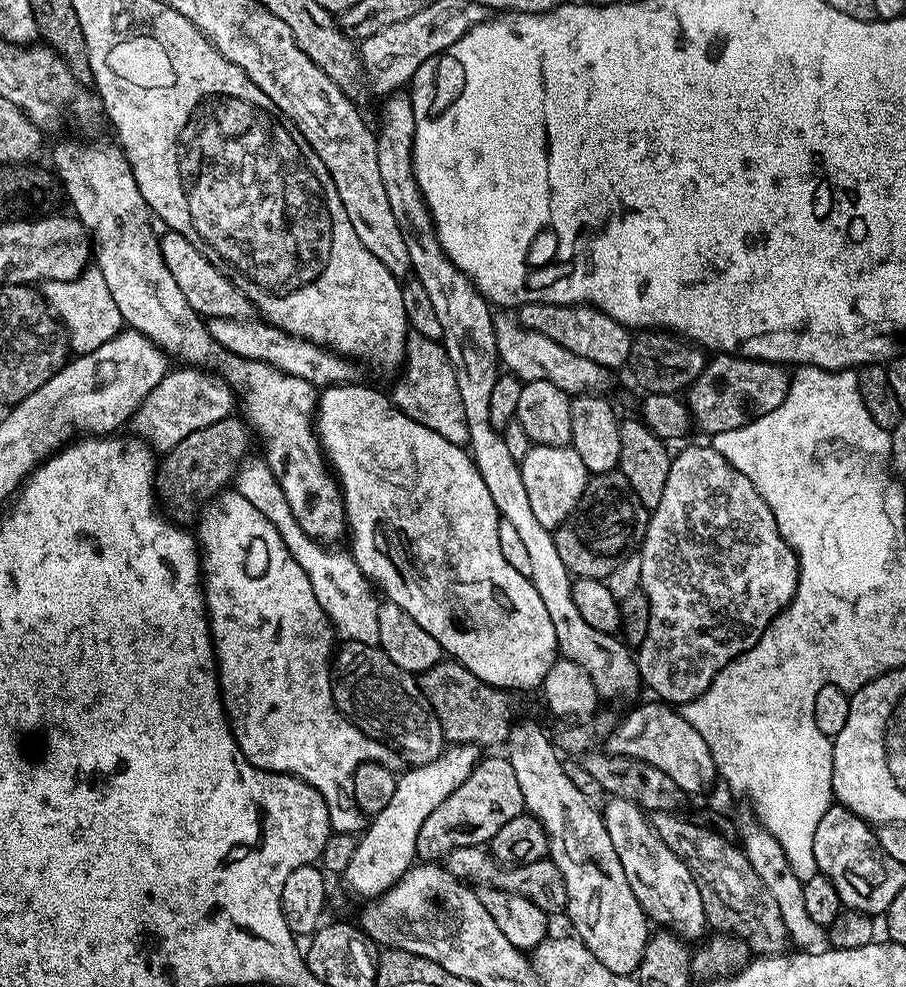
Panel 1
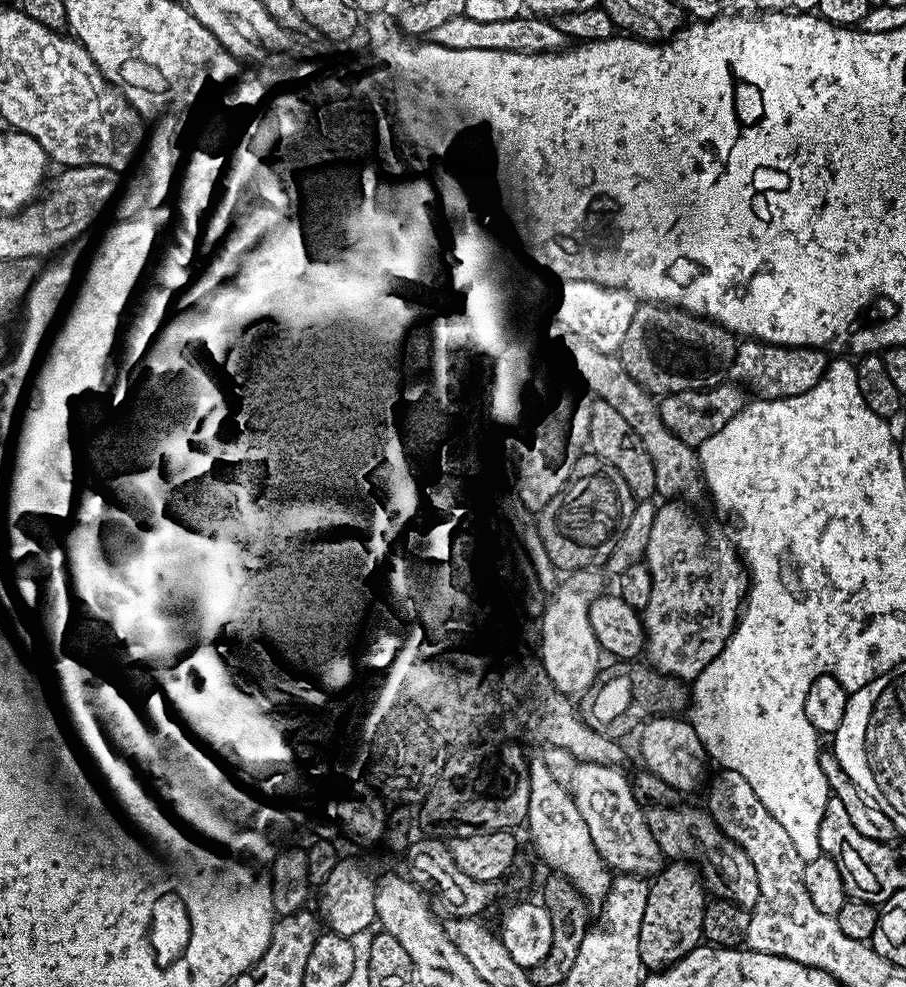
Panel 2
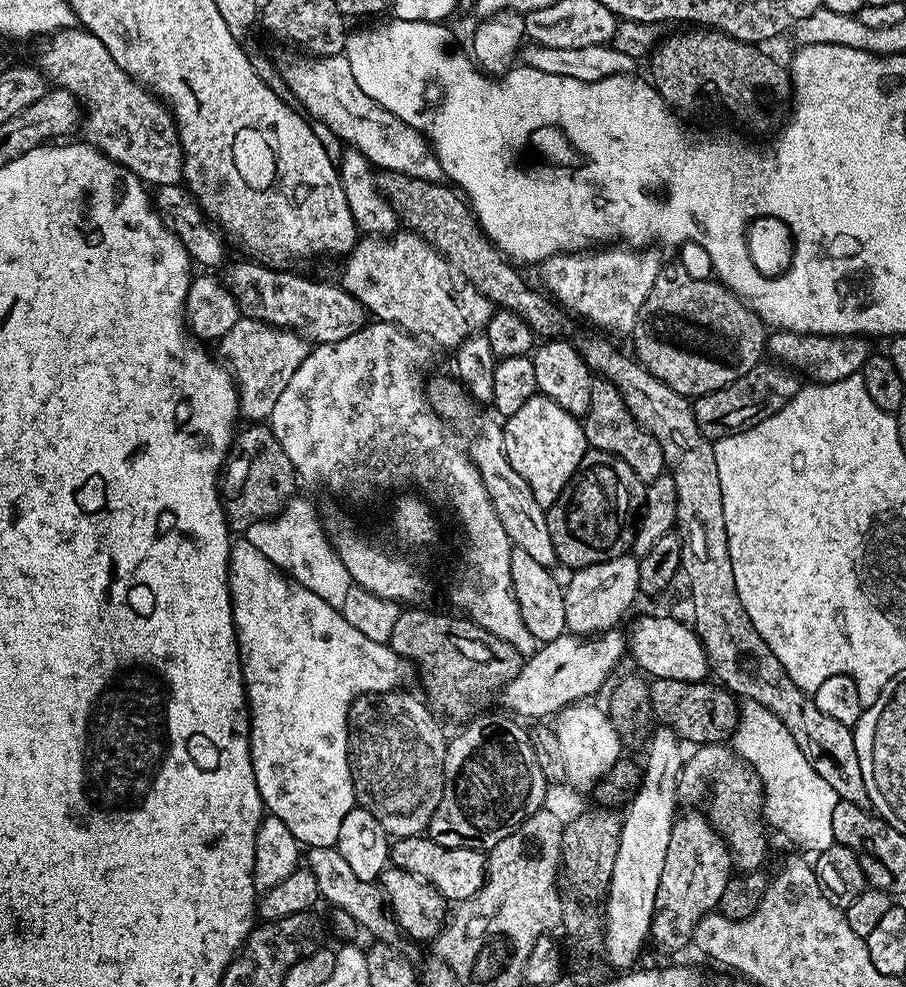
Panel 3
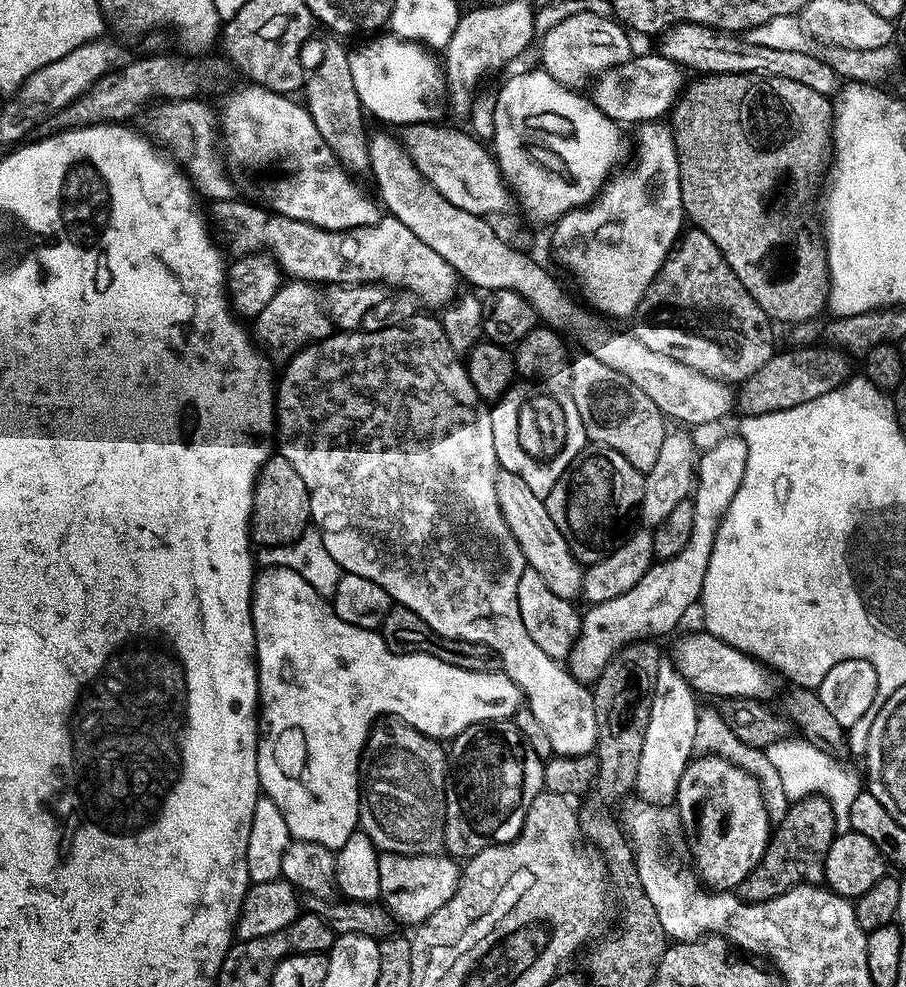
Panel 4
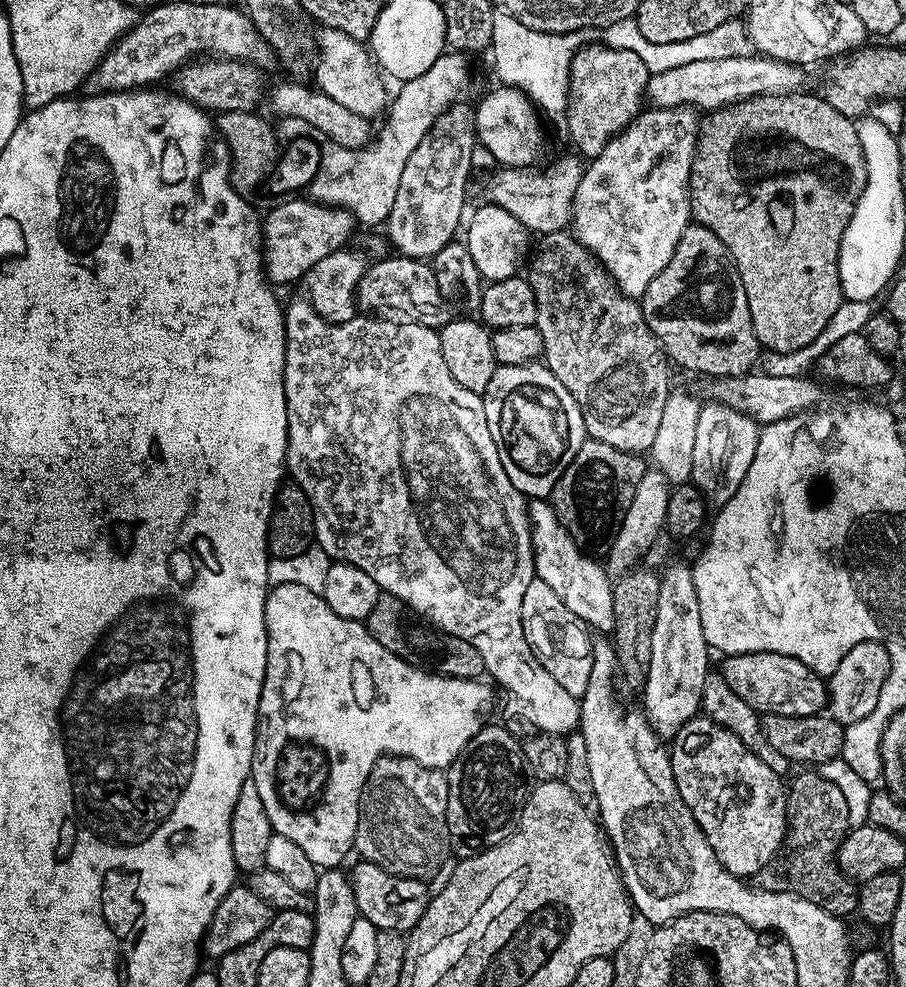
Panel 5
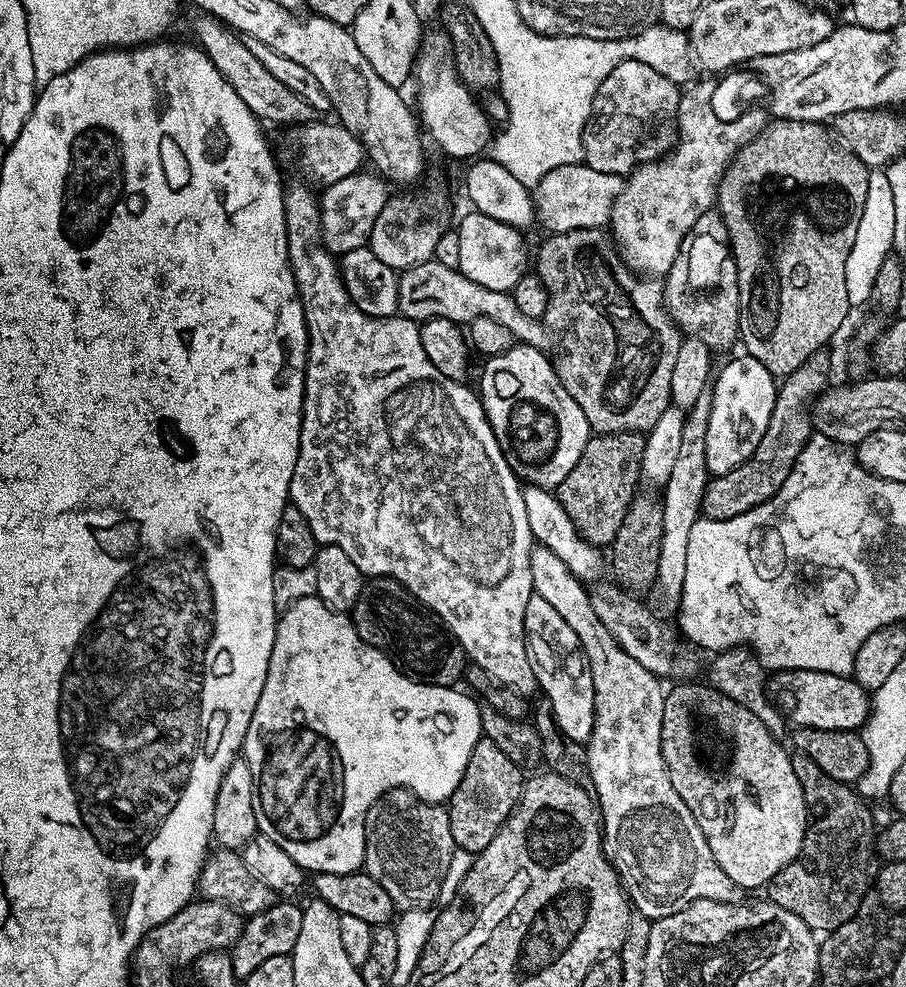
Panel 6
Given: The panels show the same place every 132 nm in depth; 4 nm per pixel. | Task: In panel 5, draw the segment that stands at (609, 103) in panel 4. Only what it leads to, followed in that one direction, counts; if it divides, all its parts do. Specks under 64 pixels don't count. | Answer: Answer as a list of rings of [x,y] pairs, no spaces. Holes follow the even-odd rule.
[[[763,54],[743,56],[742,58],[710,58],[707,62],[690,62],[686,66],[674,66],[674,70],[652,72],[648,78],[646,100],[658,108],[693,108],[696,110],[715,110],[733,104],[735,100],[745,100],[751,96],[764,96],[768,92],[787,94],[801,91],[804,80],[803,67],[771,59]]]

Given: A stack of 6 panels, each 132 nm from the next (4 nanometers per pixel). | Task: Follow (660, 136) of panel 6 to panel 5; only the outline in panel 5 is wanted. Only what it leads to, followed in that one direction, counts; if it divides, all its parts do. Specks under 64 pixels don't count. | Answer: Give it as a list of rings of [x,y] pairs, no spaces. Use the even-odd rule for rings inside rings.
[[[585,46],[576,51],[568,75],[568,136],[577,148],[575,151],[584,158],[602,154],[604,147],[635,116],[640,115],[646,100],[650,75],[642,58],[638,58],[638,54],[630,50],[607,46],[592,47]]]

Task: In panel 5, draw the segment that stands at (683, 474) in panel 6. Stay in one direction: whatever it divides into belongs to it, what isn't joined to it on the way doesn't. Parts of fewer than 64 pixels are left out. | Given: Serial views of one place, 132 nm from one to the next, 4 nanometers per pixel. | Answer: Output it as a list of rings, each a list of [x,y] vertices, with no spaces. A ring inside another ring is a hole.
[[[672,564],[660,576],[658,622],[654,622],[650,666],[642,689],[642,711],[657,736],[675,737],[676,731],[701,711],[702,686],[706,686],[710,671],[708,655],[710,649],[702,634],[702,614],[692,568],[689,565]]]

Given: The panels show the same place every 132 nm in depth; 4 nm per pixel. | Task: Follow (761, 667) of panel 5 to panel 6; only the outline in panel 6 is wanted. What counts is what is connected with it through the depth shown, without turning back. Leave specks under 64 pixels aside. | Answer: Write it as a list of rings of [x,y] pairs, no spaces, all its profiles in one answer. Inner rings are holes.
[[[818,670],[772,672],[766,692],[793,725],[818,730],[860,730],[870,715],[870,692],[851,675],[822,673]]]

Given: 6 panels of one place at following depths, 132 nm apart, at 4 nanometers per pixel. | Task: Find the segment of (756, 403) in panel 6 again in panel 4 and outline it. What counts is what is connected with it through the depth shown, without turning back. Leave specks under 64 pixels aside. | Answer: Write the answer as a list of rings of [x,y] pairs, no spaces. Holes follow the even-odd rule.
[[[732,434],[732,436],[724,436],[708,453],[701,455],[699,457],[698,463],[696,465],[696,478],[694,481],[694,499],[692,500],[692,509],[694,510],[694,526],[692,527],[692,533],[690,534],[690,542],[686,546],[682,546],[682,551],[678,554],[674,554],[674,558],[669,560],[656,560],[651,568],[646,570],[646,574],[642,574],[642,578],[638,578],[638,582],[634,586],[630,586],[630,590],[626,590],[626,594],[618,594],[618,598],[610,598],[606,602],[601,604],[593,604],[585,611],[580,617],[580,632],[576,636],[576,644],[572,648],[572,655],[568,657],[566,664],[570,669],[573,676],[581,682],[592,682],[595,681],[596,677],[599,676],[600,671],[610,663],[616,653],[622,651],[628,644],[633,644],[635,640],[652,640],[653,638],[660,638],[656,636],[664,636],[667,632],[672,632],[676,628],[676,623],[687,614],[691,608],[700,599],[700,591],[702,590],[702,582],[706,578],[706,566],[710,566],[710,554],[712,553],[712,547],[714,546],[714,538],[716,537],[716,531],[718,526],[724,521],[724,515],[726,510],[730,506],[730,502],[734,500],[734,494],[738,490],[738,486],[742,482],[742,474],[746,470],[746,442],[738,434]]]

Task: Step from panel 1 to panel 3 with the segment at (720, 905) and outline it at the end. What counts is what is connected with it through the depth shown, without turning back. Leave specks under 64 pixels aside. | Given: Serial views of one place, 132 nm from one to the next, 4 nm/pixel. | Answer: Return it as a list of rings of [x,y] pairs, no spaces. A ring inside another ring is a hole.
[[[727,743],[702,744],[693,752],[696,753],[685,759],[676,784],[677,801],[681,805],[701,804],[705,808],[708,823],[728,844],[733,865],[741,873],[761,871],[768,856],[768,840],[764,837],[766,828],[762,823],[764,788],[760,776]]]

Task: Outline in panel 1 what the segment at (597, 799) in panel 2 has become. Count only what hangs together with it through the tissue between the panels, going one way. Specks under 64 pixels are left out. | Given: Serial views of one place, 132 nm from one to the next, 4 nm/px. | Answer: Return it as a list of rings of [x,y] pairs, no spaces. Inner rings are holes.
[[[608,802],[603,805],[602,815],[606,834],[610,834],[610,842],[614,842],[622,870],[626,870],[626,882],[630,882],[630,890],[634,890],[634,898],[638,898],[649,921],[656,923],[657,920],[660,923],[657,925],[675,932],[685,941],[699,941],[709,923],[698,882],[694,874],[690,874],[686,862],[682,862],[682,858],[678,858],[666,842],[662,842],[660,835],[652,828],[651,819],[637,804]]]

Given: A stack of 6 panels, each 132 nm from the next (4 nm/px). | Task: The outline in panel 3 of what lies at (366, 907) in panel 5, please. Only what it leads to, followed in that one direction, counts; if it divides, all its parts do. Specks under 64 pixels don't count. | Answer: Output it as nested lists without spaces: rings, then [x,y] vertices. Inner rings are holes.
[[[424,834],[393,839],[390,860],[395,867],[427,880],[429,885],[448,902],[469,900],[484,884],[486,875],[486,856],[481,849],[447,848],[428,839]]]

